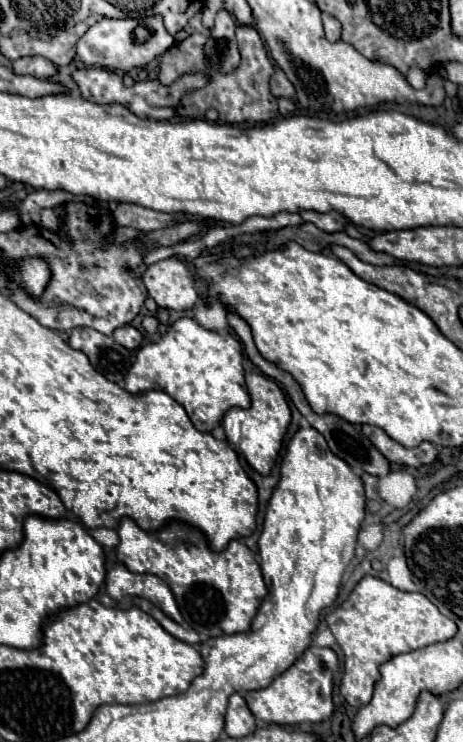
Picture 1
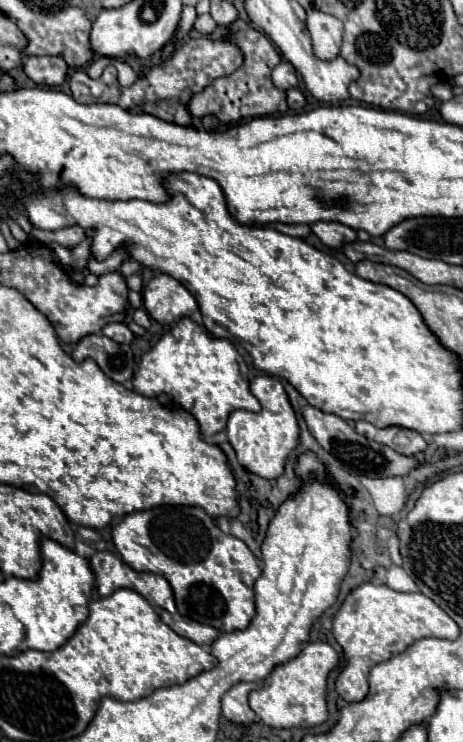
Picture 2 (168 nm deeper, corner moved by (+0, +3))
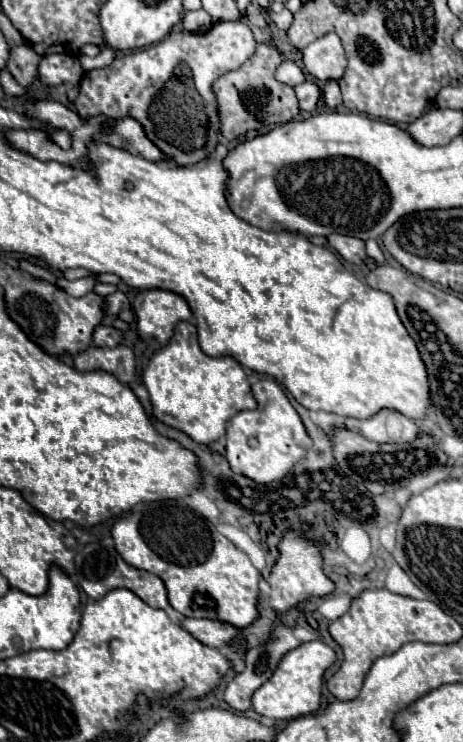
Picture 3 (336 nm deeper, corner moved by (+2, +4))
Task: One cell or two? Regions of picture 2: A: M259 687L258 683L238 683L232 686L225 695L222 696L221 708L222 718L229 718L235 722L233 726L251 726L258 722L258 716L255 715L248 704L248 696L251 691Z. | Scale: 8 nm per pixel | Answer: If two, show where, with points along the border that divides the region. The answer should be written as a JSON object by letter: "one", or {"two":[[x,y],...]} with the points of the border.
{"A":"one"}

